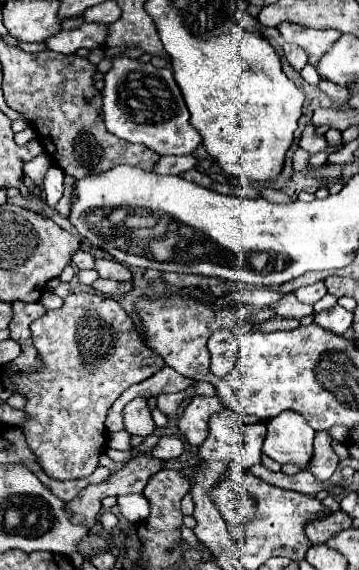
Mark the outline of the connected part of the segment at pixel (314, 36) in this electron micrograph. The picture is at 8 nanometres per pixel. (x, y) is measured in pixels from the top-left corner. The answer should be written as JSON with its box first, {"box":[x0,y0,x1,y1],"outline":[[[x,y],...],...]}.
{"box":[278,21,342,65],"outline":[[[282,21],[278,25],[278,29],[286,41],[292,41],[292,43],[302,45],[306,49],[310,65],[316,65],[320,61],[320,57],[342,37],[342,33],[334,31],[334,29],[326,29],[326,31],[308,29],[308,27],[290,23],[290,21]]]}

